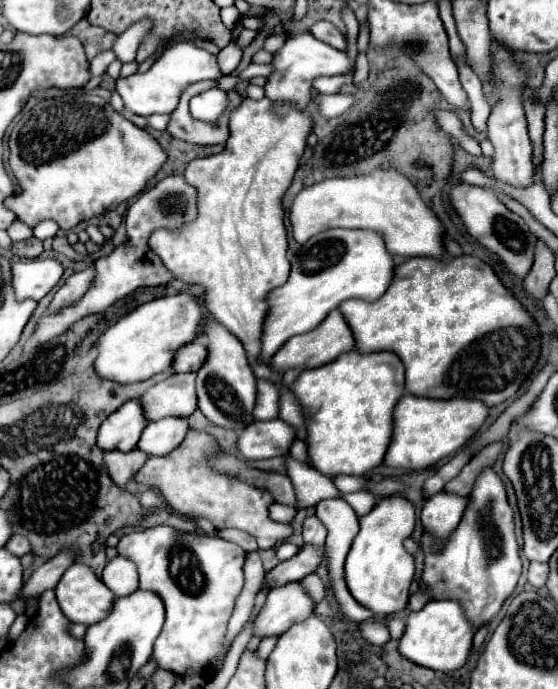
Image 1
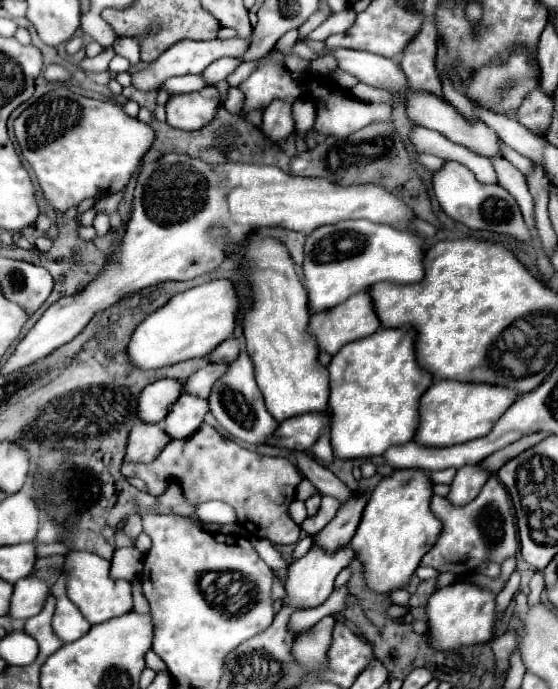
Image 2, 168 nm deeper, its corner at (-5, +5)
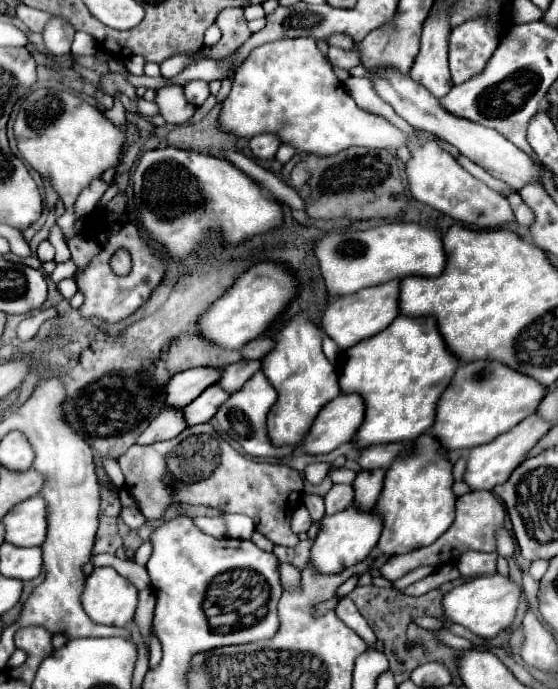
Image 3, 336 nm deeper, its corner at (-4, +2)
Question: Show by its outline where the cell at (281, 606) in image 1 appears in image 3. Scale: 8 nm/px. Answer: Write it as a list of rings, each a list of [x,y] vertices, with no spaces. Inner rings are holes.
[[[348,507],[344,513],[336,513],[330,517],[326,515],[318,523],[320,523],[320,529],[310,549],[308,567],[320,575],[338,575],[340,571],[364,561],[368,553],[376,547],[380,531],[382,531],[382,519],[378,515],[374,515],[372,511],[360,513],[354,507]]]

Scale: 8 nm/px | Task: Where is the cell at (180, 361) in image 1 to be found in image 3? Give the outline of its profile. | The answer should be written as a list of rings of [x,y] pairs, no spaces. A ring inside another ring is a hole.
[[[258,337],[258,339],[252,339],[248,341],[240,353],[242,353],[242,359],[262,359],[268,351],[272,349],[272,339],[270,337]]]

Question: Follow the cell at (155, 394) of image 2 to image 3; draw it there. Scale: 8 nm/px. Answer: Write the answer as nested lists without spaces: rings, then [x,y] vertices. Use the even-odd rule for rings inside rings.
[[[196,367],[196,369],[176,373],[166,383],[164,405],[172,409],[184,409],[206,387],[216,383],[216,375],[220,375],[220,369],[212,369],[212,367]]]

